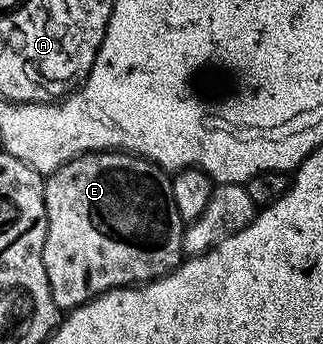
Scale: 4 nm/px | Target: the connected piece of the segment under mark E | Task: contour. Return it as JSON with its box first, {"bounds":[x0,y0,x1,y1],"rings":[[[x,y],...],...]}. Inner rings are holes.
{"bounds":[42,151,186,312],"rings":[[[92,151],[71,159],[45,178],[44,200],[48,228],[42,265],[46,265],[46,281],[50,281],[50,297],[54,297],[54,305],[61,312],[81,307],[115,287],[131,287],[160,279],[180,266],[185,258],[182,233],[186,223],[172,200],[169,172],[140,155],[127,151]]]}

